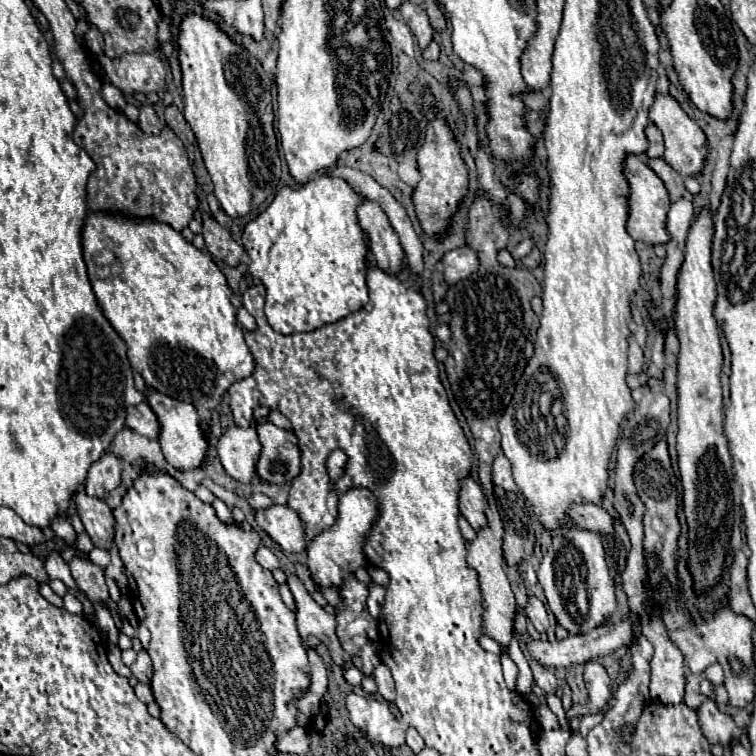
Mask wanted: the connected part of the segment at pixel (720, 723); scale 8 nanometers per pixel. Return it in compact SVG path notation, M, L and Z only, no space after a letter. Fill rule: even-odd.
M706 697L706 701L696 709L696 713L698 713L700 729L712 745L720 743L726 747L744 735L744 729L738 729L734 725L734 719L730 715L722 713L712 697ZM724 715L726 715L726 725L724 725Z

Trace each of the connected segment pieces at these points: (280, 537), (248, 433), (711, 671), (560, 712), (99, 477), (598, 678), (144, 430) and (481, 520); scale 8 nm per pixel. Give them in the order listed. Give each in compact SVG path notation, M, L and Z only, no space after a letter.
M272 505L270 509L254 511L254 519L284 551L298 553L306 549L304 525L288 505Z
M228 427L216 445L218 459L226 473L240 483L258 483L254 467L260 453L256 427Z
M712 665L712 667L708 667L706 671L704 671L704 677L712 683L712 685L722 685L722 681L724 681L724 673L722 673L722 667L718 667L718 665Z
M544 693L544 697L546 697L546 703L548 703L548 707L558 715L558 719L560 719L560 723L564 723L566 727L568 727L568 719L566 719L566 711L562 709L562 703L560 703L560 699L554 695L554 693Z
M104 453L96 463L92 463L85 482L88 495L104 499L110 491L120 485L122 463L114 453Z
M588 661L584 665L584 681L586 681L586 687L588 687L588 693L590 693L590 701L586 705L578 705L576 709L570 709L568 711L570 719L582 717L582 715L588 715L588 713L598 713L608 703L608 699L612 697L610 677L598 661Z
M140 403L140 405L128 407L126 427L134 429L136 433L140 433L144 437L150 437L150 439L158 439L158 433L160 433L156 415L154 415L154 411L150 409L148 403Z
M470 475L460 479L460 515L464 515L474 529L484 527L486 523L484 507L486 503L480 485Z

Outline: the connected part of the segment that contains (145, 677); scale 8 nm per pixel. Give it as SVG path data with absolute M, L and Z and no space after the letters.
M144 649L138 653L138 659L134 661L134 665L130 669L132 669L132 675L140 683L150 683L150 679L152 679L152 661L150 661L150 655Z

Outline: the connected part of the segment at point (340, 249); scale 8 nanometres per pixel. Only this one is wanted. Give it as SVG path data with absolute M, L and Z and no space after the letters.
M320 175L312 181L308 181L306 185L302 187L282 187L278 191L278 195L274 197L274 201L268 205L268 209L264 213L260 213L254 221L250 221L246 227L244 227L244 233L242 233L242 243L244 243L244 251L248 253L250 257L250 265L248 265L248 271L254 279L260 279L260 283L266 287L266 317L268 317L268 323L274 331L282 333L282 335L290 335L290 333L298 333L298 331L314 331L322 325L328 325L328 323L336 323L356 311L360 311L366 303L368 303L368 289L366 289L366 253L368 253L368 241L366 241L366 235L364 231L360 229L358 225L358 219L356 219L356 207L358 203L362 201L362 195L354 193L350 189L350 185L338 177L326 177L326 175Z

